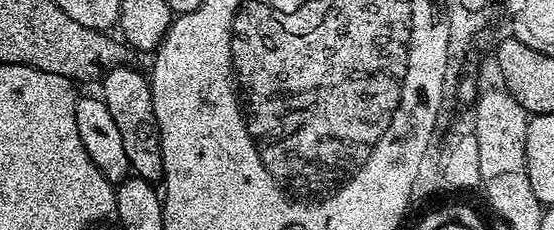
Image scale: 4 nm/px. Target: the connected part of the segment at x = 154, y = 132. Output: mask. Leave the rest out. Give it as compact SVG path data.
M130 64L117 65L104 72L101 78L103 102L109 107L109 115L117 123L125 146L125 155L129 158L132 174L152 183L163 178L163 156L161 155L160 129L157 127L156 113L153 111L151 83Z

